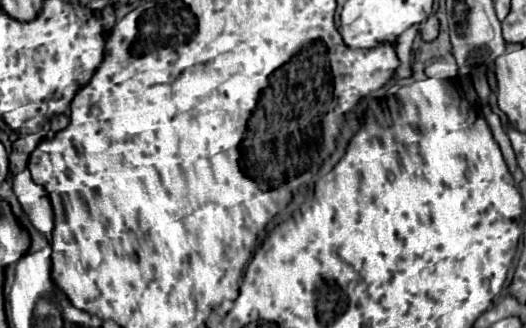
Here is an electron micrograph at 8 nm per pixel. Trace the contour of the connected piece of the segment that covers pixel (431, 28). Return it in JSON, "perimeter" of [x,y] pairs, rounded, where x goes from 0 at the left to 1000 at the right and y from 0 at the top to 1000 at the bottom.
{"perimeter":[[[816,49],[816,55],[812,55],[812,67],[804,67],[804,73],[800,73],[797,104],[800,104],[800,116],[804,116],[808,128],[827,122],[827,116],[831,116],[831,104],[835,104],[835,61],[831,61],[831,49]]]}

